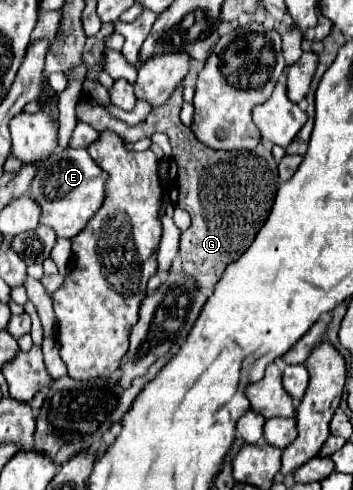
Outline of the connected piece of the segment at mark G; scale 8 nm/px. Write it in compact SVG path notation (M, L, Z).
M183 85L173 91L169 101L147 115L147 121L129 127L127 123L111 117L101 107L91 105L77 105L77 119L89 123L97 131L115 131L123 141L151 137L153 133L165 133L169 137L173 155L169 167L171 189L169 197L175 207L185 209L191 215L191 227L181 233L181 257L183 257L183 271L185 275L193 277L201 289L213 289L221 279L225 267L237 261L253 243L255 235L263 227L273 207L279 177L287 181L297 171L301 157L299 155L285 155L279 163L277 175L277 161L273 159L271 151L261 143L253 151L213 151L207 145L199 143L189 127L179 121L181 111L181 97Z

